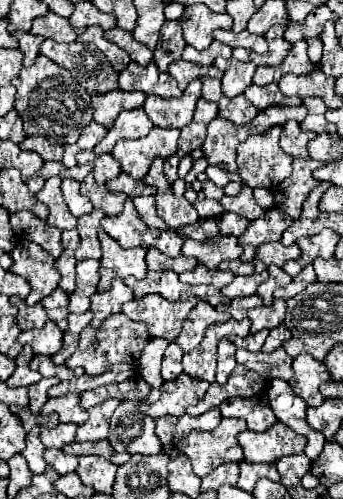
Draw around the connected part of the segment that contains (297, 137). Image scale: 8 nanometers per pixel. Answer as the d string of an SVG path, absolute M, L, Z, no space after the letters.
M288 121L282 127L282 137L280 137L280 147L290 155L290 157L302 157L310 159L308 155L308 141L314 137L314 133L304 133L298 125L298 121Z

